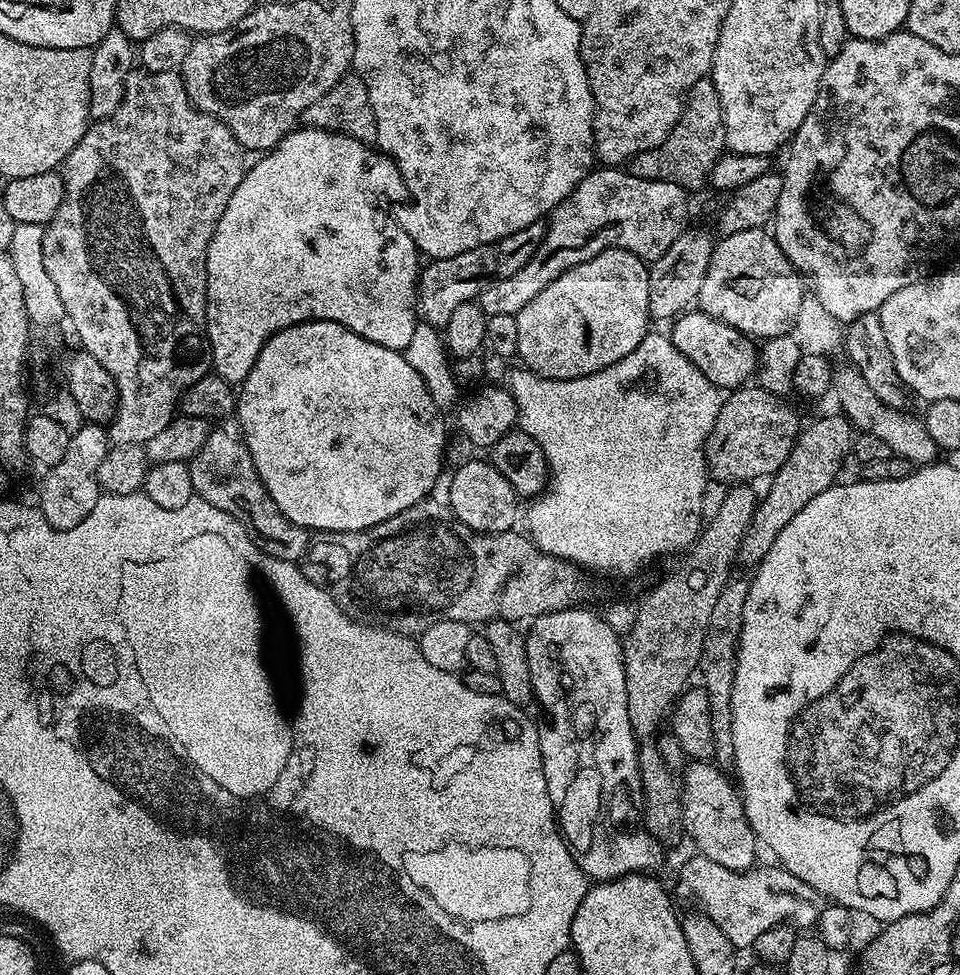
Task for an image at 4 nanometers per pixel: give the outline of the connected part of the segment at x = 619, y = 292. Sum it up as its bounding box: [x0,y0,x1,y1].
[515,248,650,380]

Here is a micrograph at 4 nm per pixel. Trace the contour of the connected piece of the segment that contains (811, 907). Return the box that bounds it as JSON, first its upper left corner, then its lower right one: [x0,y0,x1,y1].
[695,854,826,950]

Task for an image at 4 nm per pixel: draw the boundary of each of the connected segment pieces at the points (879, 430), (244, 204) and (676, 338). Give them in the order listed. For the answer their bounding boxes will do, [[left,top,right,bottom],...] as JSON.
[[834,366,938,466],[206,126,422,385],[670,310,758,390]]

